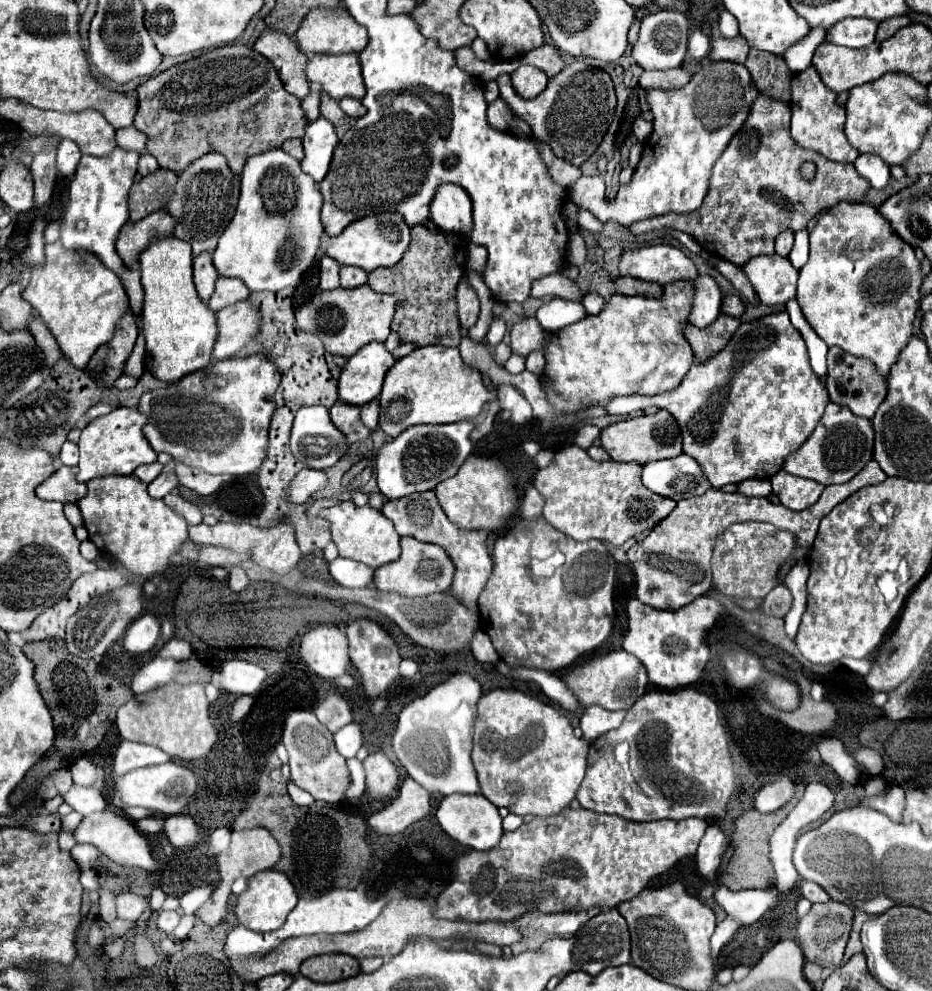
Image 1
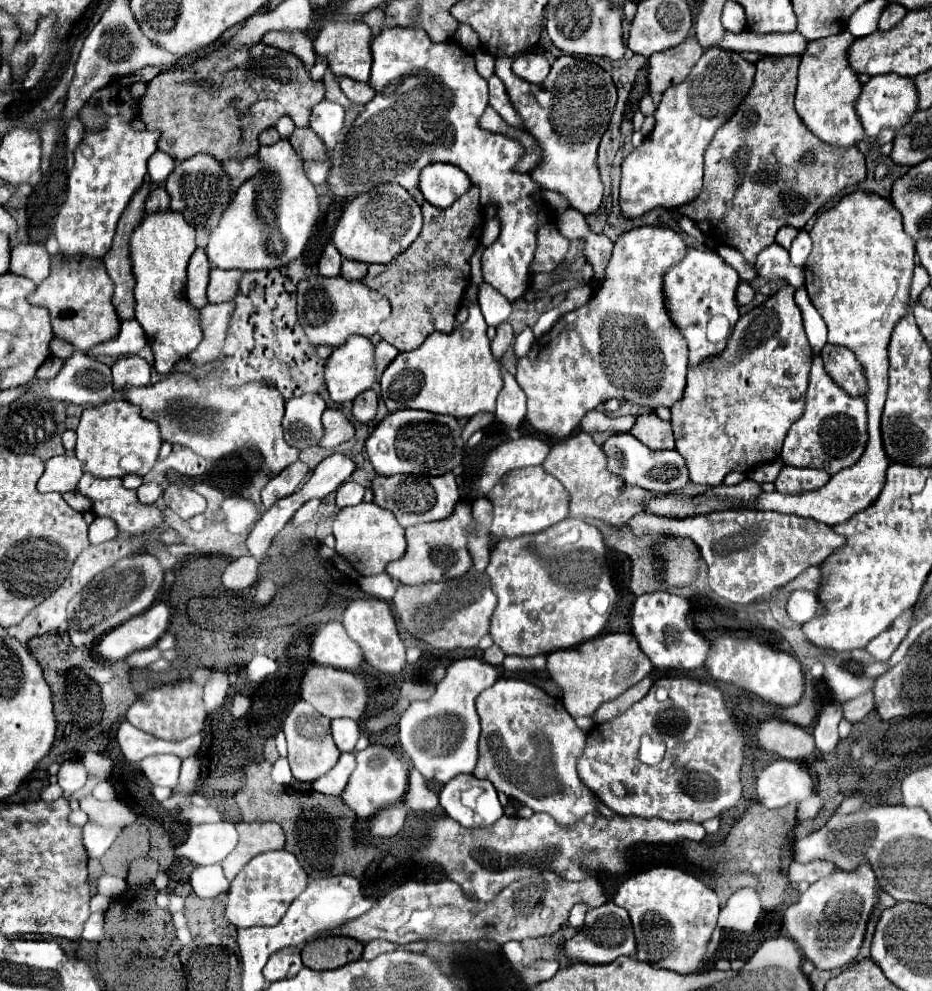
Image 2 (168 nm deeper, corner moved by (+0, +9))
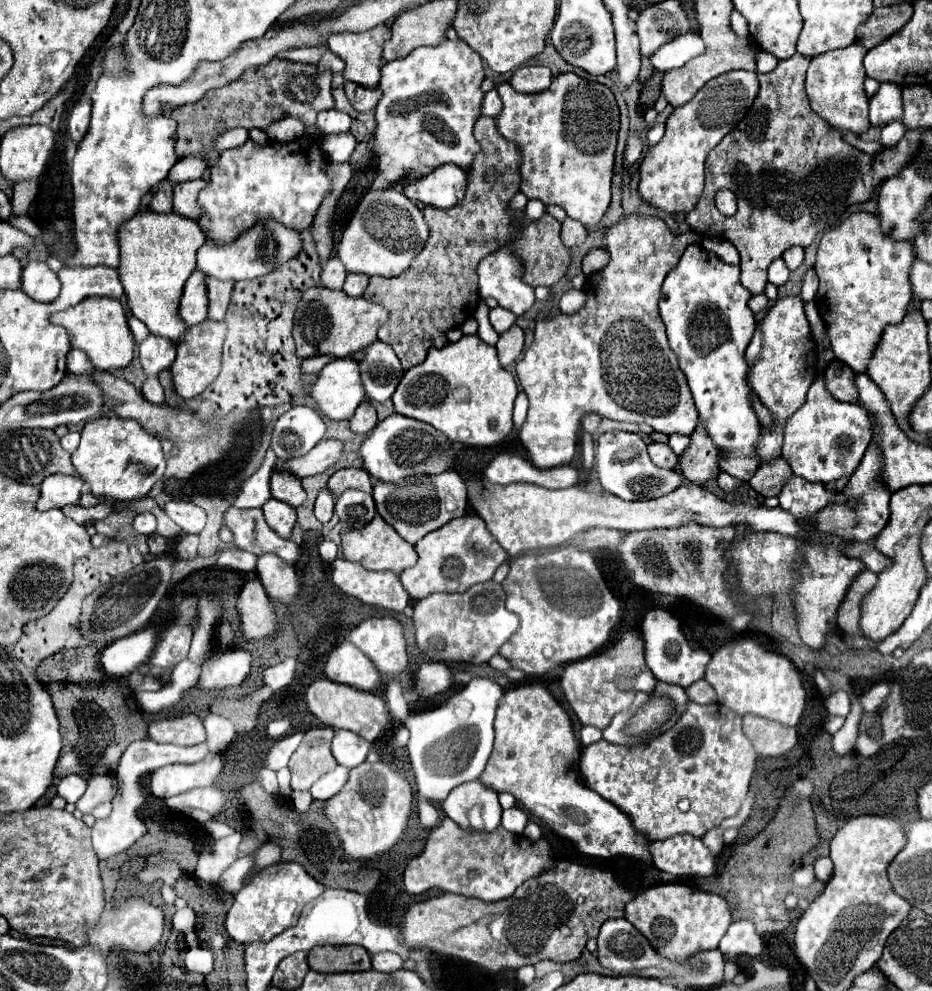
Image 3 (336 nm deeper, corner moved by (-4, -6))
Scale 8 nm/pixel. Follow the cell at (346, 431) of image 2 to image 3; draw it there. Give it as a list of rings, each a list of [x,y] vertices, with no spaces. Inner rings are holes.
[[[321,440],[309,454],[301,458],[291,458],[277,466],[277,472],[293,474],[297,478],[315,476],[325,472],[343,454],[343,444],[339,440]]]

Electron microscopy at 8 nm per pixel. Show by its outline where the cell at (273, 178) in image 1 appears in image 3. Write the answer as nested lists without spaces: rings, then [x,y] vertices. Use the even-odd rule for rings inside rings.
[[[265,220],[249,228],[245,234],[241,234],[233,244],[213,244],[205,242],[197,250],[197,266],[213,278],[219,280],[251,280],[257,276],[263,276],[277,268],[279,264],[295,258],[301,250],[301,236],[295,230],[285,228],[283,224],[275,220]]]

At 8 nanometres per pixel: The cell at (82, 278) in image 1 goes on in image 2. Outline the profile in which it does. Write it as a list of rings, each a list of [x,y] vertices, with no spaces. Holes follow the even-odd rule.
[[[55,255],[51,257],[49,277],[37,285],[29,301],[49,309],[55,337],[71,343],[79,351],[89,351],[93,345],[105,343],[119,333],[119,317],[111,305],[113,281],[107,277],[103,261],[87,255]]]

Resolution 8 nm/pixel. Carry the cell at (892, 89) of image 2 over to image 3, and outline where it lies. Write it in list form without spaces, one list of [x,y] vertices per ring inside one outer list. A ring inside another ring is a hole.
[[[881,84],[877,94],[869,100],[869,120],[873,126],[885,126],[891,120],[901,120],[903,100],[897,84]]]

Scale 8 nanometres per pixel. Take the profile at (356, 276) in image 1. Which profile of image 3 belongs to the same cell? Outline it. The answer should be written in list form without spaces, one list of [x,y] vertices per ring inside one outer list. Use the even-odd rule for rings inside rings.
[[[349,274],[343,284],[343,292],[347,296],[363,296],[367,282],[369,282],[369,276],[365,276],[365,274]]]

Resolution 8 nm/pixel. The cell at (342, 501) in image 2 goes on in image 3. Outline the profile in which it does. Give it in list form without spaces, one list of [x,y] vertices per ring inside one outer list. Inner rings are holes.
[[[347,490],[343,492],[335,502],[335,514],[341,522],[355,526],[355,524],[367,524],[377,514],[373,496],[359,490]]]

